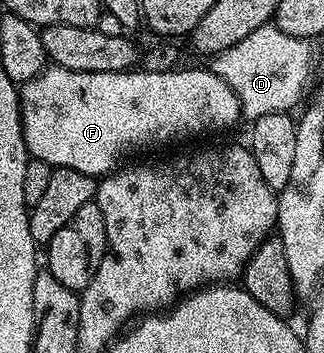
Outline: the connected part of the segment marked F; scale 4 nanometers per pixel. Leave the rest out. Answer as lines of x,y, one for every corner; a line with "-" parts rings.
46,66
31,81
20,84
21,124
30,156
50,168
66,167
94,177
104,177
120,168
124,155
145,147
154,139
157,143
173,143
176,139
193,139
208,131
225,131
242,122
239,97
213,71
197,67
151,72
144,69
79,73
75,69

